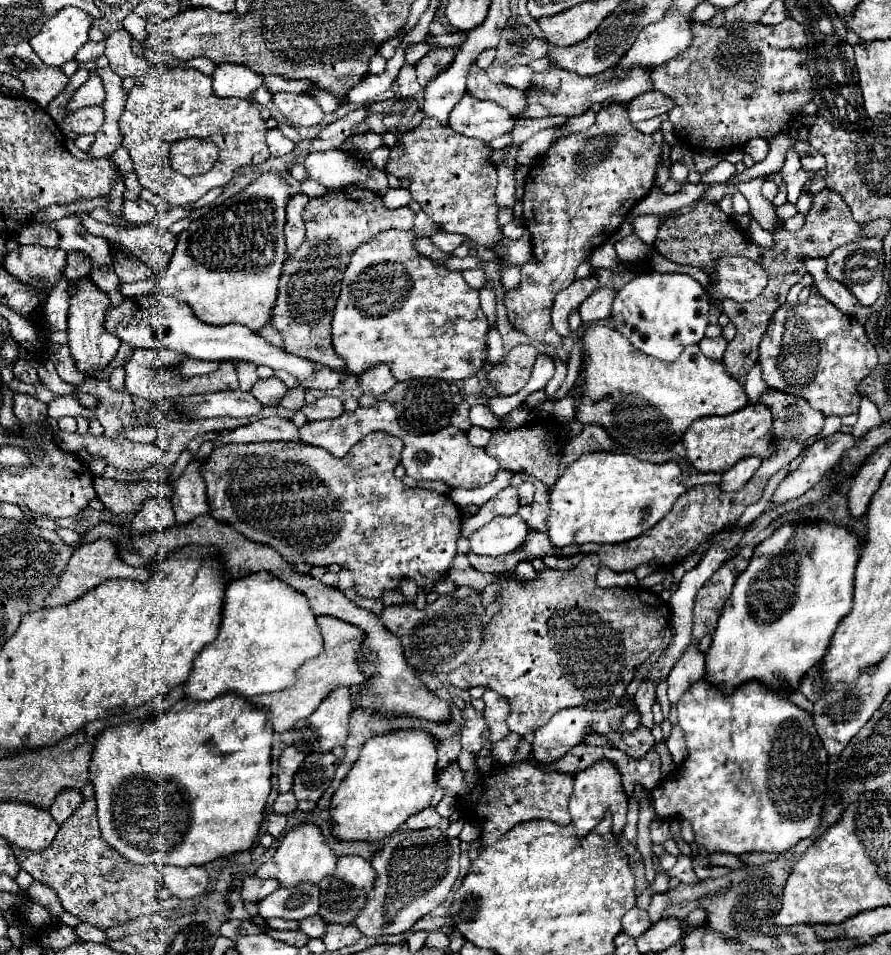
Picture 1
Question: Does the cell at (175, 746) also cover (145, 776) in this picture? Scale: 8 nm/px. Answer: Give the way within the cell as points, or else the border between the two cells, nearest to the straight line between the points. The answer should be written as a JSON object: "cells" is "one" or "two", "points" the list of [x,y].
{"cells":"one","points":[[163,769]]}

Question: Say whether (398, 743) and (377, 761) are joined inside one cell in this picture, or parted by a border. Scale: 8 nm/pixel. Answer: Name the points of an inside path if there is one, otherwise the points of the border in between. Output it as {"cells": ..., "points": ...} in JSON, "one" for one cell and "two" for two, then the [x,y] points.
{"cells":"one","points":[[382,763]]}

